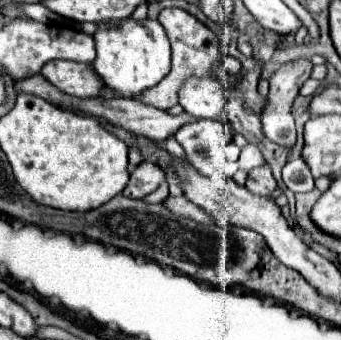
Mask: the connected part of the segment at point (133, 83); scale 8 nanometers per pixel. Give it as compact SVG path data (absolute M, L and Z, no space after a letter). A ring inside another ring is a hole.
M123 19L119 23L121 27L113 27L113 21L105 21L93 35L97 45L93 67L117 99L133 99L145 89L155 87L171 71L171 45L159 21L145 19L137 23L133 19Z

